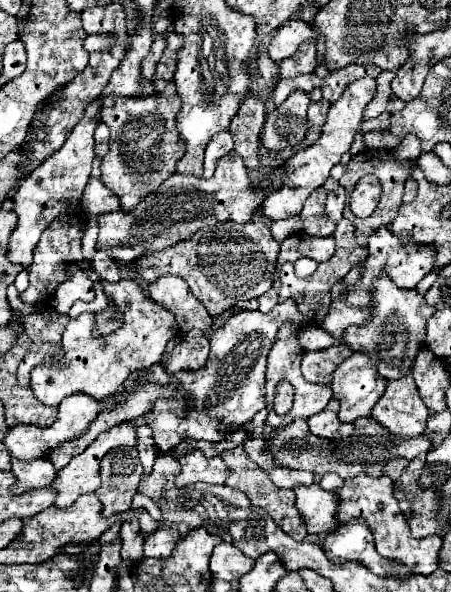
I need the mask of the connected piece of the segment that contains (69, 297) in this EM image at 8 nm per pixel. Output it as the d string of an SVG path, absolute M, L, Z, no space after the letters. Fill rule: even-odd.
M68 265L68 275L70 279L58 285L52 297L52 307L60 313L66 315L70 307L76 301L92 301L94 299L94 283L82 273L76 265Z

